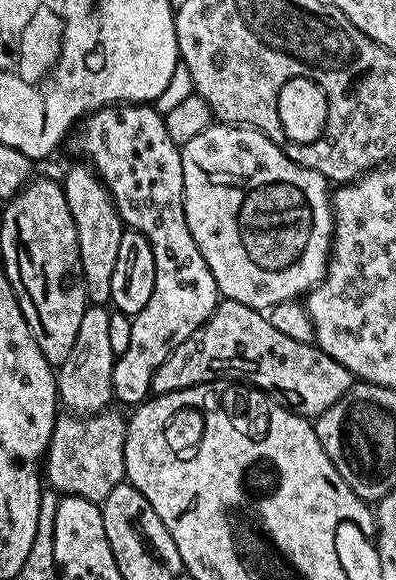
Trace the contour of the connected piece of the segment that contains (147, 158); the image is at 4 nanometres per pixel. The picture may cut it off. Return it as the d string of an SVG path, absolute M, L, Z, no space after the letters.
M115 104L93 110L79 121L76 129L69 135L69 145L74 145L82 154L87 154L89 165L102 179L112 200L122 217L123 227L140 232L152 248L156 260L156 284L152 288L152 300L146 307L133 315L130 323L128 352L117 355L112 372L115 399L120 403L141 404L151 393L152 376L174 347L184 344L192 332L196 332L212 316L218 307L220 295L218 285L204 260L192 232L188 232L188 220L184 212L184 168L180 147L168 136L165 117L154 111L150 104Z

